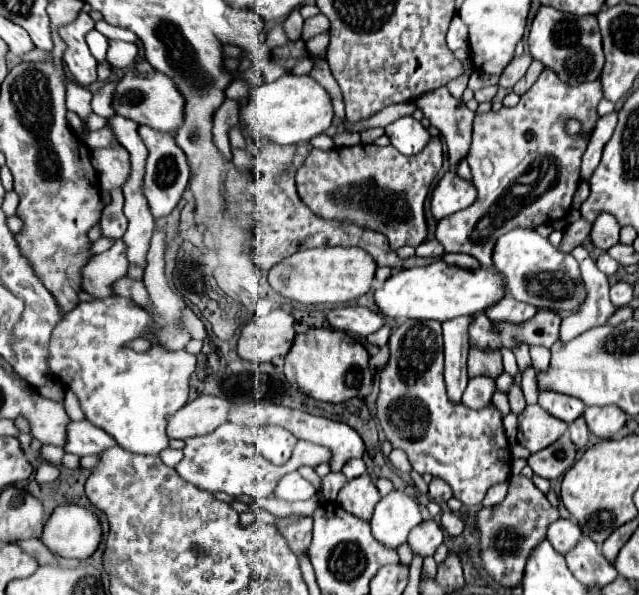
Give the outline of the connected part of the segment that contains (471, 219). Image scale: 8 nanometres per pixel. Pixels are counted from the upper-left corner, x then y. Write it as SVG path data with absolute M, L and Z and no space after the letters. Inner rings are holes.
M545 68L515 108L477 114L467 162L479 196L467 210L439 220L435 236L445 252L471 254L483 268L491 268L491 254L499 236L515 228L537 230L537 226L549 222L549 212L559 212L559 218L565 218L563 206L567 204L569 212L579 184L581 156L599 118L597 104L601 98L599 80L567 86ZM567 118L577 118L583 124L581 136L567 136L563 128Z

